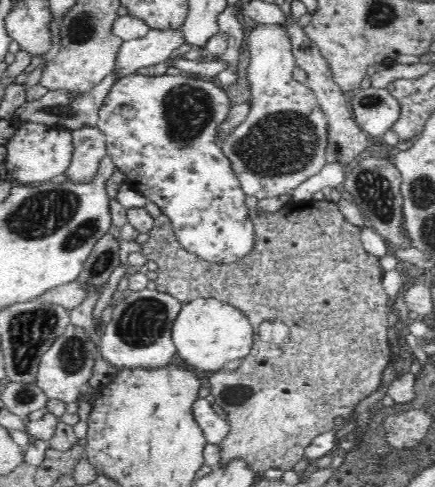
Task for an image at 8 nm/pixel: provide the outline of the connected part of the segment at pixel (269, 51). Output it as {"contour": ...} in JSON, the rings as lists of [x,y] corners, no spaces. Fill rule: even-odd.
{"contour":[[[258,24],[247,36],[247,43],[244,45],[250,56],[250,64],[244,70],[247,112],[243,122],[231,130],[219,144],[219,151],[230,164],[240,191],[258,199],[283,198],[285,194],[293,194],[299,184],[319,173],[326,163],[329,132],[327,115],[321,109],[313,89],[293,78],[295,64],[289,41],[284,35],[285,27]]]}

